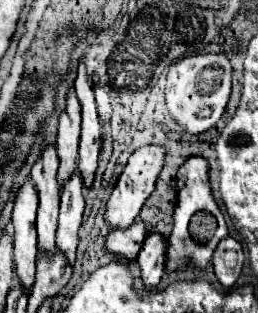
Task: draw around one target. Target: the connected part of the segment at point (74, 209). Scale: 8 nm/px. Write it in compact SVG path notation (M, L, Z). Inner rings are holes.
M76 170L70 180L62 186L62 200L60 200L60 220L56 230L56 244L58 250L66 254L70 264L74 262L76 246L78 246L78 228L82 224L84 212L84 180Z

